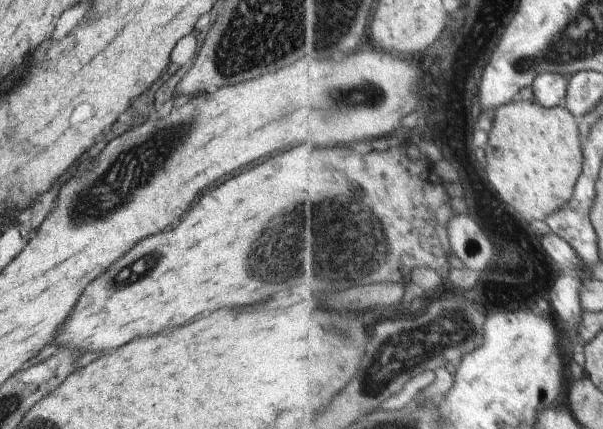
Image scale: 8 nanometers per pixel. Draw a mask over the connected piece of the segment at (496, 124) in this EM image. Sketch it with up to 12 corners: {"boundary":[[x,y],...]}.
{"boundary":[[503,104],[484,146],[525,219],[571,201],[584,137],[565,105]]}

